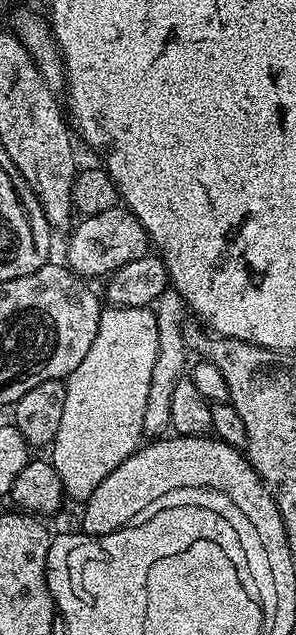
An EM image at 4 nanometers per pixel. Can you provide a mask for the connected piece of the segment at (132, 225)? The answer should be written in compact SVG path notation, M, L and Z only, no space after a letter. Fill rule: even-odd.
M124 205L107 209L107 213L86 215L80 221L82 223L77 228L72 228L73 236L69 239L64 262L69 270L77 272L82 277L108 277L123 265L127 265L127 261L136 261L138 257L150 254L149 234L133 212Z

